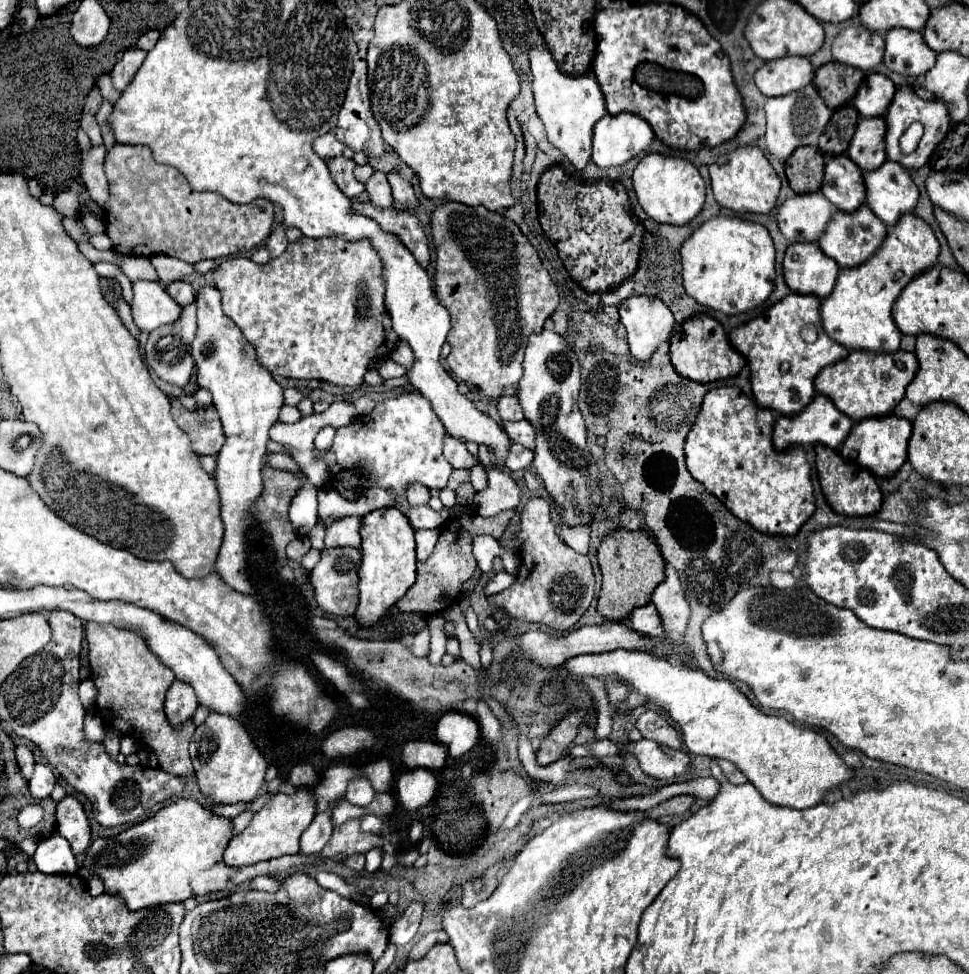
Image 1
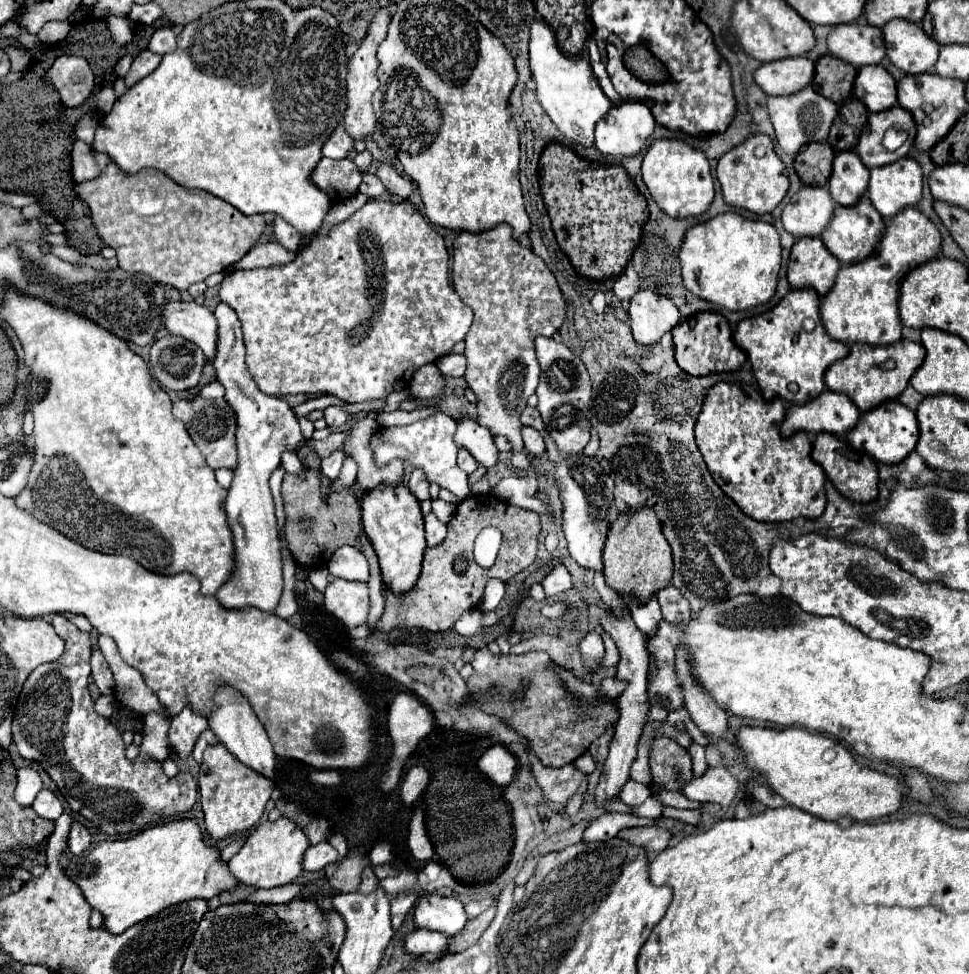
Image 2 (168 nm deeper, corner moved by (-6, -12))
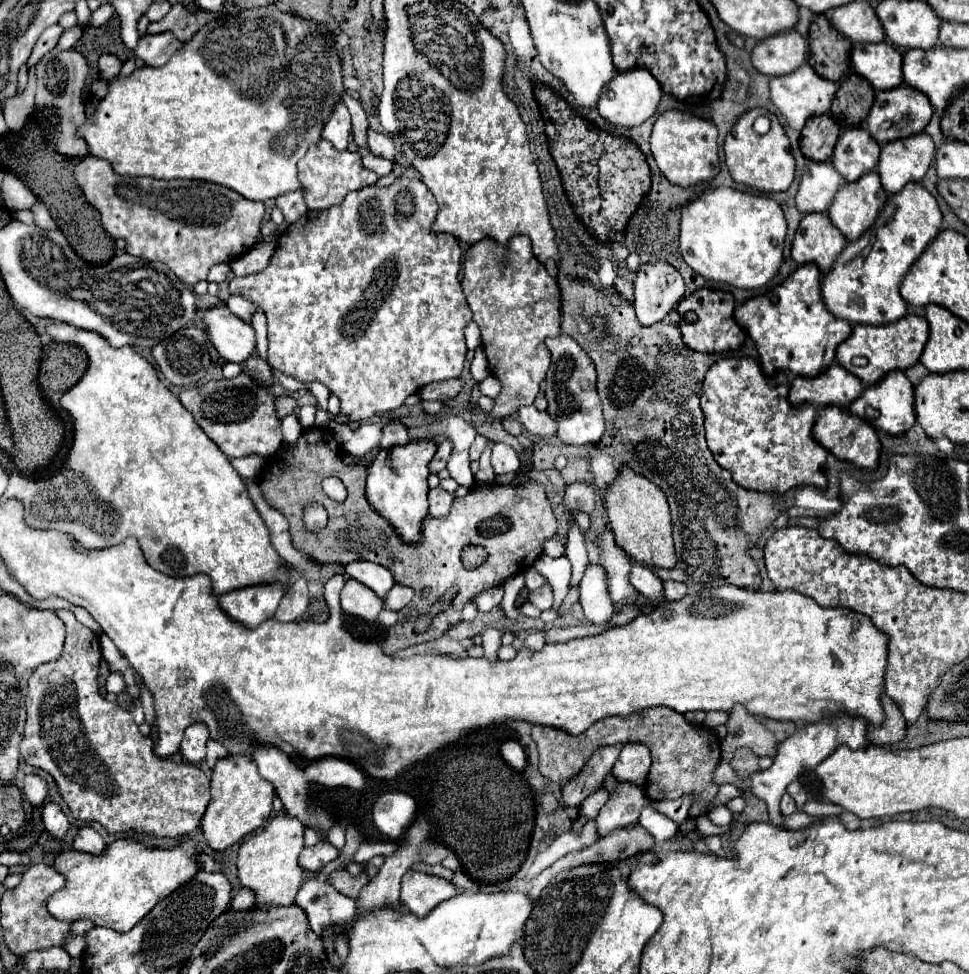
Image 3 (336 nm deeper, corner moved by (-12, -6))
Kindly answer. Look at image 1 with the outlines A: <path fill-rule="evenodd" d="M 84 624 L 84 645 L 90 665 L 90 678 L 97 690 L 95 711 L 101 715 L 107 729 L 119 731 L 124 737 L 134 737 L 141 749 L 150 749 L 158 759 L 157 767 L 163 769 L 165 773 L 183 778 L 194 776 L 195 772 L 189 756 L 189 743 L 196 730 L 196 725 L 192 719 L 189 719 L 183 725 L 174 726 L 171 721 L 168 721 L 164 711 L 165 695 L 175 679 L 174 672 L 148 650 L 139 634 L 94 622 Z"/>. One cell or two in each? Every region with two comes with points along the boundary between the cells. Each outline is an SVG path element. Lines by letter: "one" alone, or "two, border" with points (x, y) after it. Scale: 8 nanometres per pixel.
A: one

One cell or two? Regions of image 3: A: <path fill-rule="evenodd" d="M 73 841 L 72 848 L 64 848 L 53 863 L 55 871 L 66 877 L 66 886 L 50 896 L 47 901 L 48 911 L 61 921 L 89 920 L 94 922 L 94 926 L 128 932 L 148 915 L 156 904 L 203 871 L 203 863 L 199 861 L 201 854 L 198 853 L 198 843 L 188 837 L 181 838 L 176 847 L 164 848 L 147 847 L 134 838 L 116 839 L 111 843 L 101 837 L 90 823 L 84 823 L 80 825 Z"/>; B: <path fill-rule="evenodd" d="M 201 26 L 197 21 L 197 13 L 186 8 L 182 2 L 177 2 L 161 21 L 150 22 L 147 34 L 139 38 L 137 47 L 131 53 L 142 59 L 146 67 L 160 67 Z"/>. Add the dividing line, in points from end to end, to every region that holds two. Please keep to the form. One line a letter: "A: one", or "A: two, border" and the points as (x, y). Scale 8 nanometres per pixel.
A: two, border (108, 842), (97, 853), (83, 852), (70, 848)
B: two, border (147, 34), (168, 31), (182, 42)

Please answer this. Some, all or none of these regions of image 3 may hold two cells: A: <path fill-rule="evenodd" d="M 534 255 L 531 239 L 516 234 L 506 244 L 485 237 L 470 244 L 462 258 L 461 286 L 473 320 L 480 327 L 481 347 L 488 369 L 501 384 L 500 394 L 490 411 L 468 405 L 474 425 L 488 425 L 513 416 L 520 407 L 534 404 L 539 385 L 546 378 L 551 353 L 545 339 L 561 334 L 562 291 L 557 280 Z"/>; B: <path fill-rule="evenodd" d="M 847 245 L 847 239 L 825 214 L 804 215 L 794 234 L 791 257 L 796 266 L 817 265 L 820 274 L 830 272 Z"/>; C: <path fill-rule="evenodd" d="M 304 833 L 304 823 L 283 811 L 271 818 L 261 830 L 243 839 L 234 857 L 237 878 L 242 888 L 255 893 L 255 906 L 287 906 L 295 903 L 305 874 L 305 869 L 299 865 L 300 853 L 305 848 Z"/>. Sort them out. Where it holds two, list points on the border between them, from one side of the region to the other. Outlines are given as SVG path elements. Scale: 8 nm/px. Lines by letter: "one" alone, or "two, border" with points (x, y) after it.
A: one
B: one
C: one

